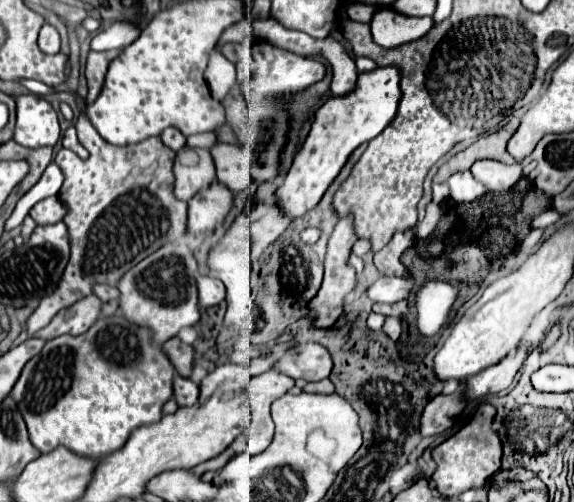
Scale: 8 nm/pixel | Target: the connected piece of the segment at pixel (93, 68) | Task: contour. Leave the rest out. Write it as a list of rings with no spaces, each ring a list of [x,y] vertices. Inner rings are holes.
[[[111,50],[111,52],[89,52],[87,58],[87,84],[89,84],[89,96],[87,104],[93,104],[103,90],[105,76],[109,70],[109,64],[121,54],[123,50]]]

